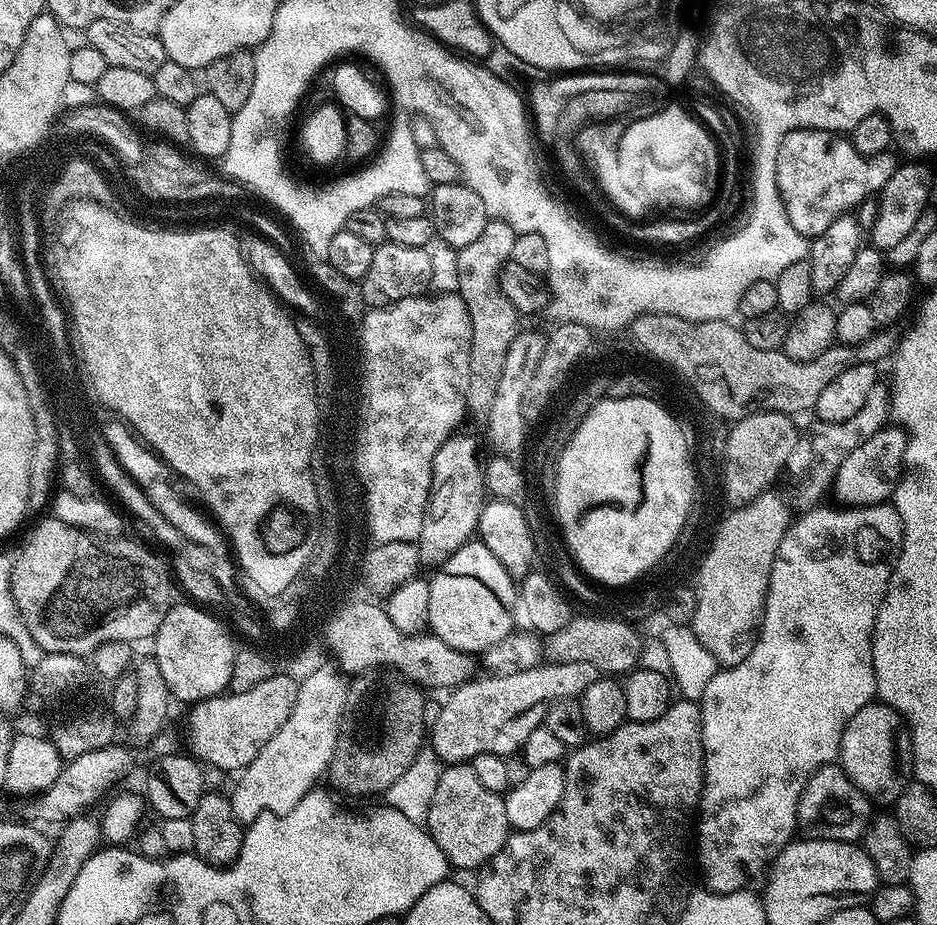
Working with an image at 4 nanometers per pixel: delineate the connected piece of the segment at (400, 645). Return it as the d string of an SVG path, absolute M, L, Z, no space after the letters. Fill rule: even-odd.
M356 604L356 607L347 608L332 621L330 639L332 648L337 651L333 657L335 667L344 674L350 670L397 668L424 683L445 684L449 690L468 683L474 676L473 653L454 650L454 646L446 646L446 642L431 634L402 634L394 622L390 622L387 607L378 609L374 605Z

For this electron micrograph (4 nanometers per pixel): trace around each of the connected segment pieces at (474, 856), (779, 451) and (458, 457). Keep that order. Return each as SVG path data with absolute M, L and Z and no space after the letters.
M468 762L449 764L441 771L430 800L426 827L453 869L483 868L494 854L498 854L498 850L502 850L510 835L504 796L486 790Z
M766 412L730 430L731 444L725 447L729 449L728 496L731 500L751 500L752 496L761 495L773 487L776 475L784 472L790 450L794 450L798 427L792 420L795 419L786 412Z
M453 434L434 456L432 490L424 508L418 541L420 563L425 569L439 569L463 544L473 539L480 511L486 503L484 470L481 460L476 458L476 444L470 437L460 435Z

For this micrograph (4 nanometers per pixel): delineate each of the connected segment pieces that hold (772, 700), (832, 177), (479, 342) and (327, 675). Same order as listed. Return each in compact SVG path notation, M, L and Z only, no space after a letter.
M891 503L871 504L865 508L845 508L843 506L831 506L832 508L824 508L825 506L817 506L809 508L800 517L793 519L788 525L786 534L782 538L782 542L778 542L778 554L774 558L774 566L770 570L770 582L768 583L768 593L766 594L766 602L764 603L764 618L758 629L758 639L756 645L750 650L750 654L746 654L746 658L742 658L742 662L738 662L732 668L721 667L714 674L714 678L710 678L705 693L702 694L698 701L700 713L702 714L702 746L704 747L704 785L702 786L702 794L700 795L700 803L698 805L698 815L694 820L694 860L700 863L700 876L704 879L703 887L709 892L717 892L718 894L730 894L731 892L743 892L749 887L748 884L756 875L763 873L765 869L771 865L772 861L780 851L792 843L797 835L796 827L796 811L798 810L798 798L802 794L802 790L806 786L806 782L812 775L822 766L833 763L840 755L840 743L842 742L842 734L846 730L846 726L850 722L850 718L854 718L854 714L858 714L858 710L862 710L862 706L873 703L877 699L876 695L876 679L874 678L874 662L872 661L872 631L874 630L874 622L876 615L880 609L880 604L884 601L884 595L888 589L888 583L892 577L892 566L896 563L896 558L900 554L900 543L904 537L902 530L902 518L898 518L896 509Z
M799 128L786 138L780 140L781 146L776 155L776 181L780 197L786 210L786 218L790 218L790 226L798 230L801 238L811 238L822 234L830 222L849 215L867 196L875 197L883 189L884 176L897 167L898 160L892 155L888 160L879 160L877 156L858 154L849 137L844 134L827 132L826 130L810 130Z
M489 219L481 237L469 246L457 249L458 289L456 294L466 303L471 320L470 374L467 380L465 411L470 422L483 429L487 427L491 403L502 378L503 363L510 343L520 331L520 315L502 294L500 286L500 268L511 259L514 238L518 234L508 223Z
M335 667L299 681L298 698L294 702L294 710L290 710L290 718L282 722L282 730L278 730L278 734L274 734L274 738L270 738L270 742L266 742L266 746L262 746L256 757L243 768L239 773L240 781L237 782L236 789L230 792L232 809L241 825L252 824L254 818L258 818L258 814L263 812L277 812L281 816L294 810L294 806L298 806L298 802L302 802L302 798L306 798L306 794L319 785L316 783L327 773L334 746L338 742L340 719L347 700L348 685Z

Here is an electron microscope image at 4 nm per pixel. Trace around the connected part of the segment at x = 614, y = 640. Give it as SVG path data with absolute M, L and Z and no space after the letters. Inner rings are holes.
M603 614L573 615L562 630L543 637L542 656L553 664L566 662L590 662L600 674L627 674L637 667L642 653L640 635L634 629L624 628L625 623L612 621ZM620 672L620 673L616 673Z

